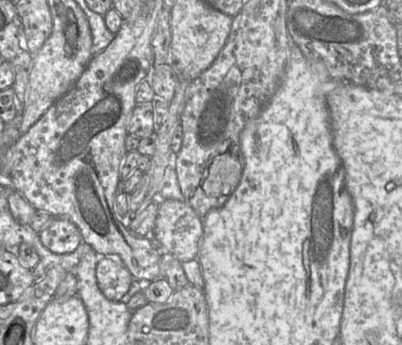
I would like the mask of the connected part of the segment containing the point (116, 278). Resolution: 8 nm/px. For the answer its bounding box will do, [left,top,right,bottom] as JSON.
[96,256,136,302]

